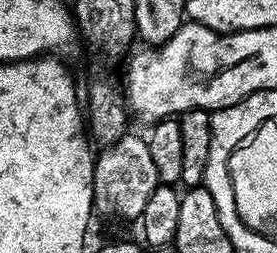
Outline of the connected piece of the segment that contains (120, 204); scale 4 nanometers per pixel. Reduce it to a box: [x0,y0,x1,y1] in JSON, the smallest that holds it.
[92,132,161,219]

